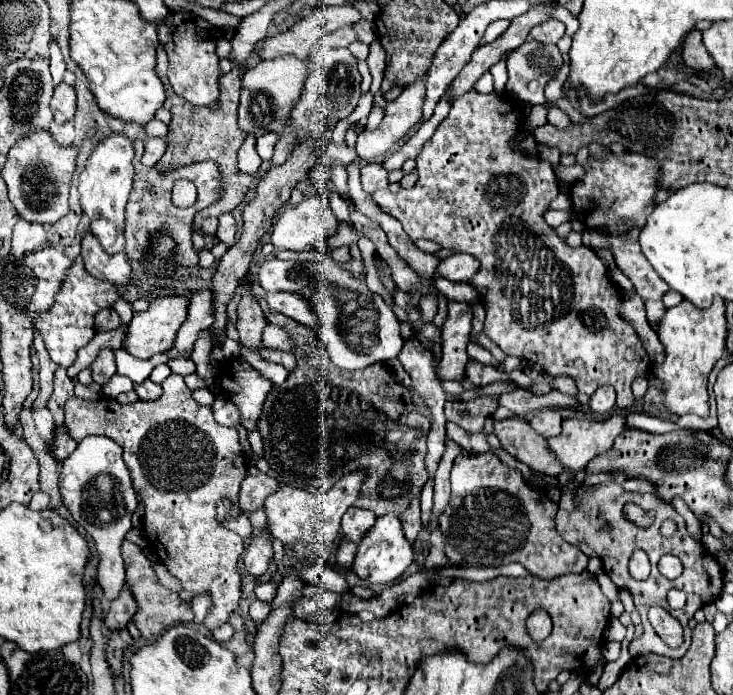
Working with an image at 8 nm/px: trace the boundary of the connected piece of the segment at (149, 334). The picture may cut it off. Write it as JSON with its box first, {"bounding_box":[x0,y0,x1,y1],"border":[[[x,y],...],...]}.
{"bounding_box":[122,296,190,360],"border":[[[158,296],[146,312],[134,314],[130,322],[130,332],[126,336],[126,344],[122,348],[140,360],[148,360],[154,354],[168,352],[174,344],[178,328],[184,324],[188,316],[188,304],[190,304],[188,296]]]}

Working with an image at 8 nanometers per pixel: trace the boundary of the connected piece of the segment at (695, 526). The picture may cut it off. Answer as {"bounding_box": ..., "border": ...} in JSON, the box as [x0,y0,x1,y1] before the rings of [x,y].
{"bounding_box":[674,500,702,542],"border":[[[674,500],[674,508],[678,510],[678,514],[686,520],[686,528],[688,528],[688,534],[692,538],[696,538],[698,542],[702,542],[702,532],[700,532],[700,522],[698,518],[694,516],[694,512],[690,512],[690,508],[686,508],[686,504],[682,504],[682,500]]]}

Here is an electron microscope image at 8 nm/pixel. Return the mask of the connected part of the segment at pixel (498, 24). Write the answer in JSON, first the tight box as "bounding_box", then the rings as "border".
{"bounding_box":[480,20,510,46],"border":[[[496,20],[494,24],[490,24],[490,28],[486,28],[486,32],[484,32],[484,36],[482,36],[482,44],[480,44],[480,46],[490,44],[492,40],[496,40],[508,26],[510,26],[510,20]]]}

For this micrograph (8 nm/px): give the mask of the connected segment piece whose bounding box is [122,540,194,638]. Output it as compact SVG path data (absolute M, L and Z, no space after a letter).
M124 540L122 542L122 558L124 558L124 566L126 566L126 584L138 606L138 610L134 614L134 624L144 638L158 636L158 634L166 632L166 628L172 628L178 624L188 624L194 620L192 606L188 602L184 602L176 592L170 592L168 588L164 588L158 582L158 578L152 570L152 562L144 556L144 552L136 544Z

